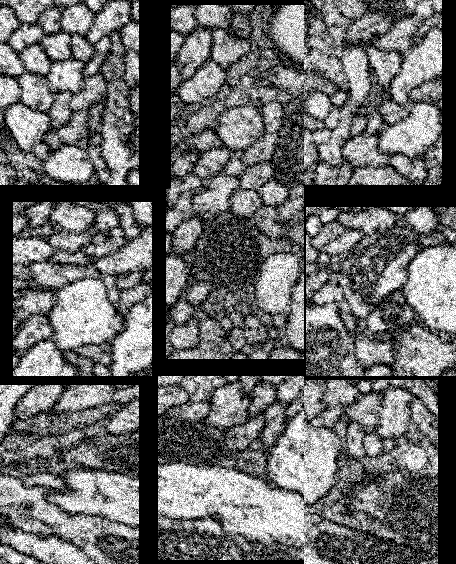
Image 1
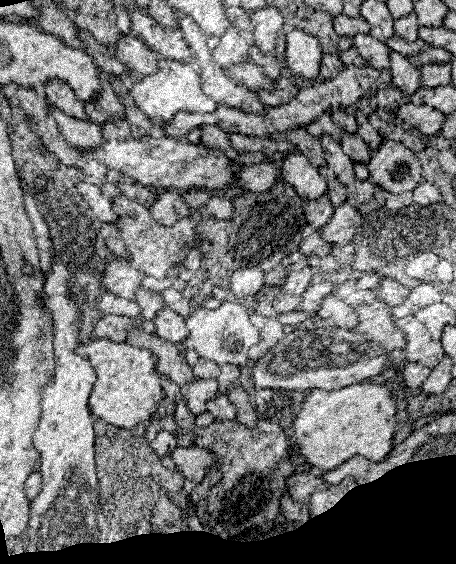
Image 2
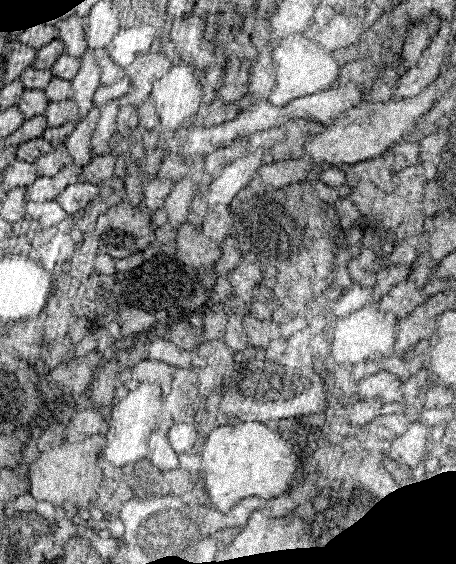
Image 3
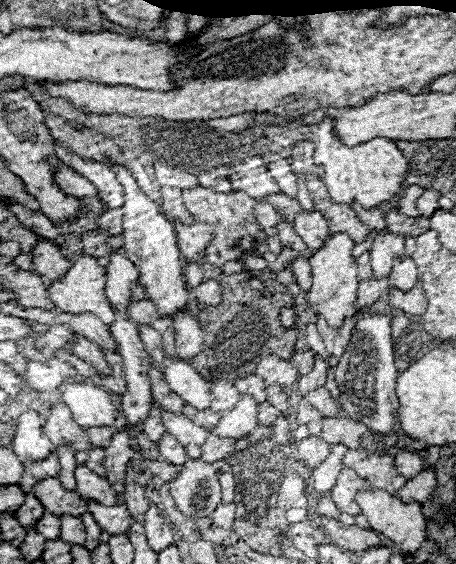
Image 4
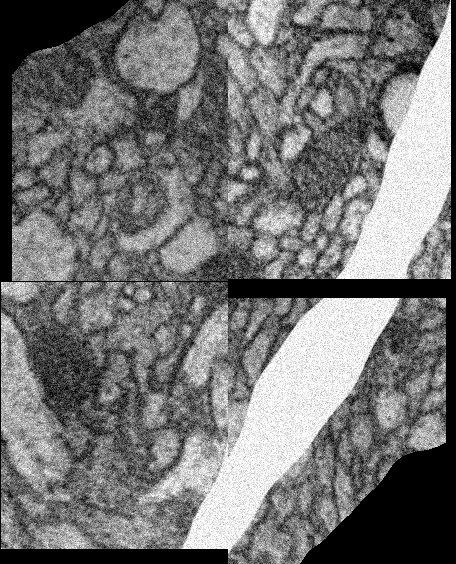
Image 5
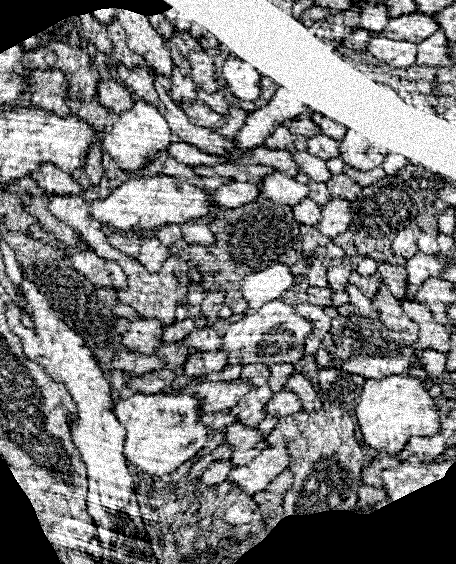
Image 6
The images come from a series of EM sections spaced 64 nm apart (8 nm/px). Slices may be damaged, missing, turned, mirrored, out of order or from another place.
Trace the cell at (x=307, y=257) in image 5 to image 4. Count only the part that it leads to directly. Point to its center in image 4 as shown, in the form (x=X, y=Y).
(x=186, y=433)

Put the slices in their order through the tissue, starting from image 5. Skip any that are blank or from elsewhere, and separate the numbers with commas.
5, 1, 6, 2, 4, 3

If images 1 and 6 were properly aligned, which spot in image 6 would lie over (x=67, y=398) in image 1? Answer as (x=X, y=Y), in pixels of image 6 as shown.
(x=78, y=207)

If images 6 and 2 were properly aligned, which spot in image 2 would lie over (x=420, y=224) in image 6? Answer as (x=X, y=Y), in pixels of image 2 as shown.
(x=443, y=258)

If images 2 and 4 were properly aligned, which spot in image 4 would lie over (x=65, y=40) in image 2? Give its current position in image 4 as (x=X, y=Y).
(x=32, y=204)

